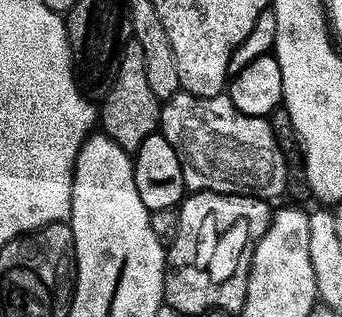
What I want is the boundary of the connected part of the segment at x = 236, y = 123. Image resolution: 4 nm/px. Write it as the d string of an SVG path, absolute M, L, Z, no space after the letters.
M178 94L162 107L160 131L167 142L175 146L175 154L179 154L185 187L190 193L218 192L224 196L253 196L256 200L270 202L276 202L281 195L286 195L290 185L289 167L283 158L283 150L279 150L279 142L275 142L275 134L268 119L243 114L233 105L228 95L204 100L198 96Z

